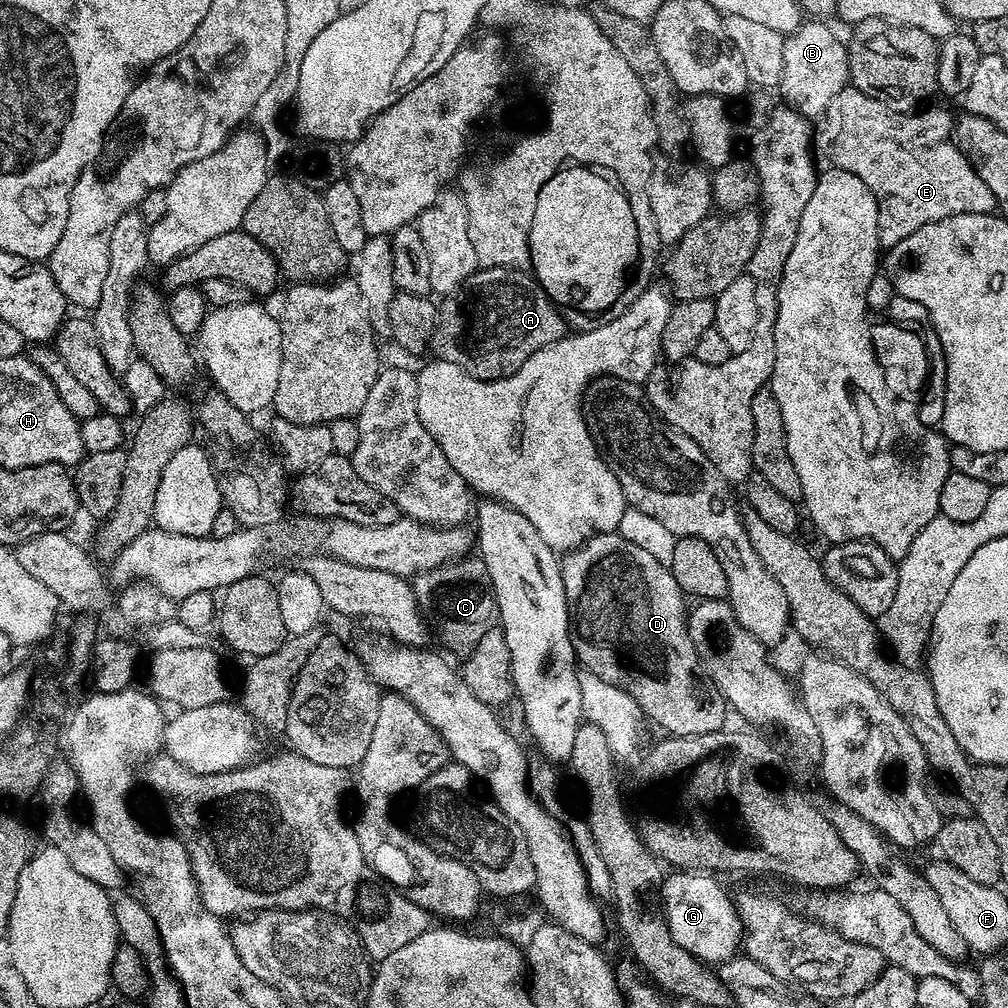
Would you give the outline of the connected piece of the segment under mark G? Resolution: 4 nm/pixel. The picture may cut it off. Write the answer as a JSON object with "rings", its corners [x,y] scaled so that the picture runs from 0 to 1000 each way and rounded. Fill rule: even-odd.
{"rings":[[[667,863],[659,870],[657,886],[659,885],[659,902],[657,908],[663,917],[665,927],[673,938],[685,942],[687,946],[697,952],[703,958],[713,958],[723,950],[731,947],[736,940],[736,930],[739,928],[738,915],[734,912],[734,904],[730,901],[729,892],[713,877],[706,867],[688,867],[683,863]]]}

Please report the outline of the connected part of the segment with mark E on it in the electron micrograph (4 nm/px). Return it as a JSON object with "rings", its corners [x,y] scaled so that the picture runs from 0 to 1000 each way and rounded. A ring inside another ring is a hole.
{"rings":[[[840,85],[827,94],[815,114],[817,128],[812,131],[813,146],[813,143],[817,146],[826,168],[855,177],[855,181],[859,181],[867,192],[871,204],[871,240],[877,248],[886,246],[895,240],[895,236],[907,232],[907,228],[923,220],[931,220],[946,212],[987,211],[990,206],[986,192],[971,175],[965,160],[948,148],[944,140],[943,113],[937,107],[920,107],[886,111],[878,100],[869,99],[860,91]]]}

